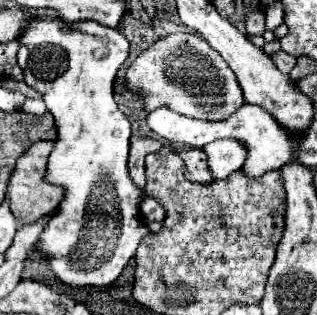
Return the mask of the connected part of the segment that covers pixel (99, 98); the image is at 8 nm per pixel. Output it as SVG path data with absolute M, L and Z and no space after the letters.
M32 19L24 29L18 51L18 63L32 87L54 115L58 137L48 157L46 183L64 189L64 197L52 215L50 223L40 233L34 251L48 259L58 281L72 287L112 287L144 235L150 235L148 225L140 217L140 203L144 191L128 179L128 149L130 149L130 121L114 101L114 77L120 65L128 59L130 43L116 29L104 27L96 21L80 23L50 23Z

